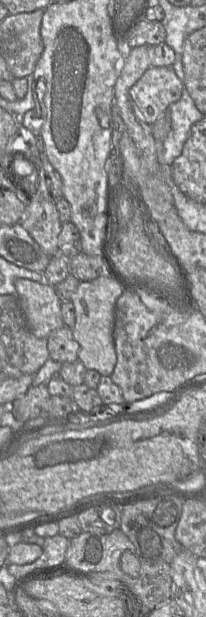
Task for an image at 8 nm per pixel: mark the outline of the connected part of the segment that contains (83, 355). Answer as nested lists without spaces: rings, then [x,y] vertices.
[[[101,276],[79,283],[70,301],[74,305],[75,325],[72,335],[79,344],[78,359],[87,370],[96,370],[102,376],[111,376],[116,365],[116,351],[113,339],[115,305],[124,292],[120,284],[110,276]]]

